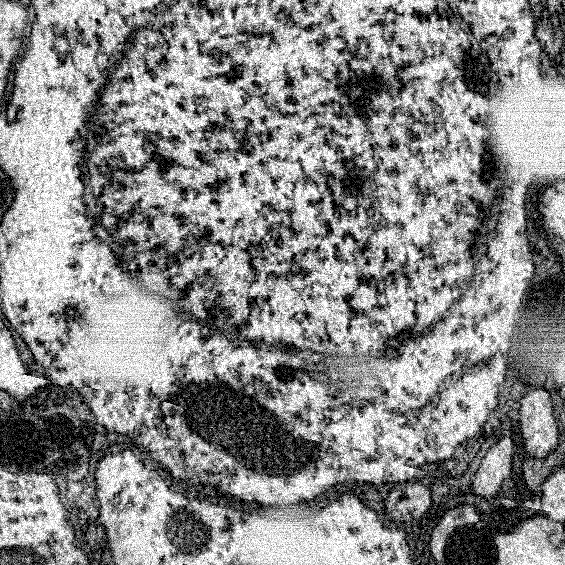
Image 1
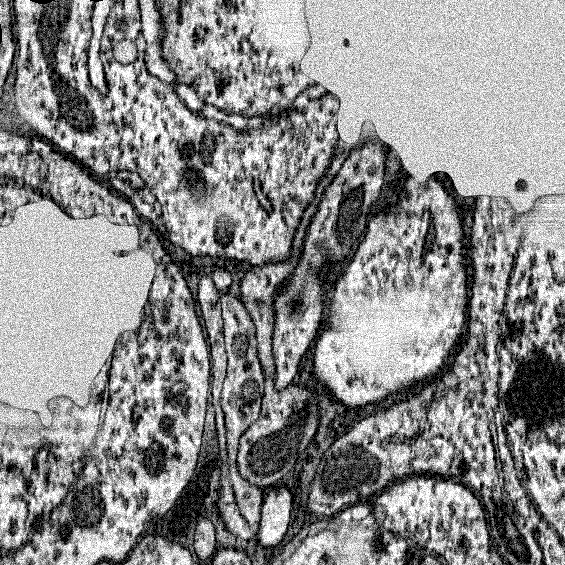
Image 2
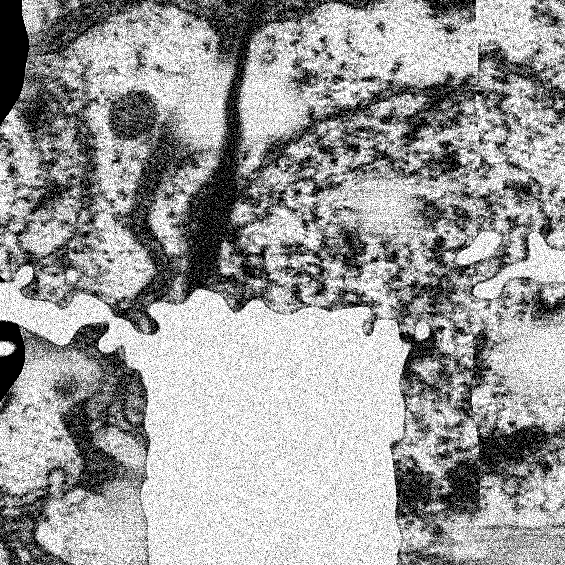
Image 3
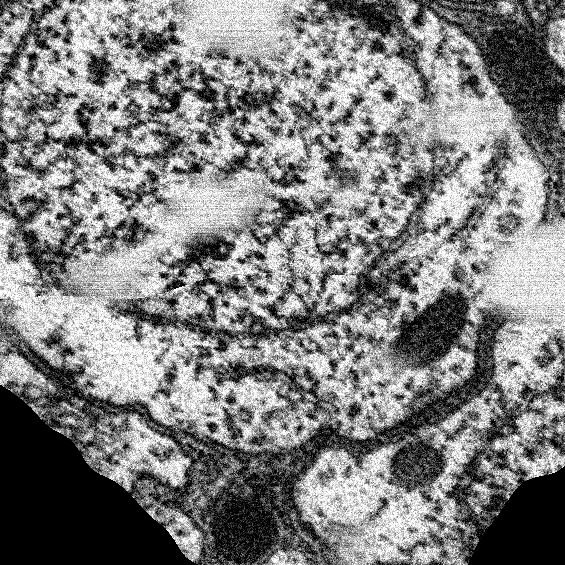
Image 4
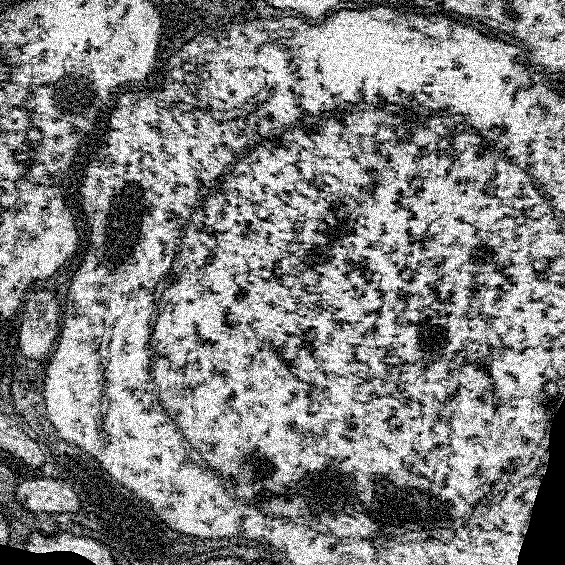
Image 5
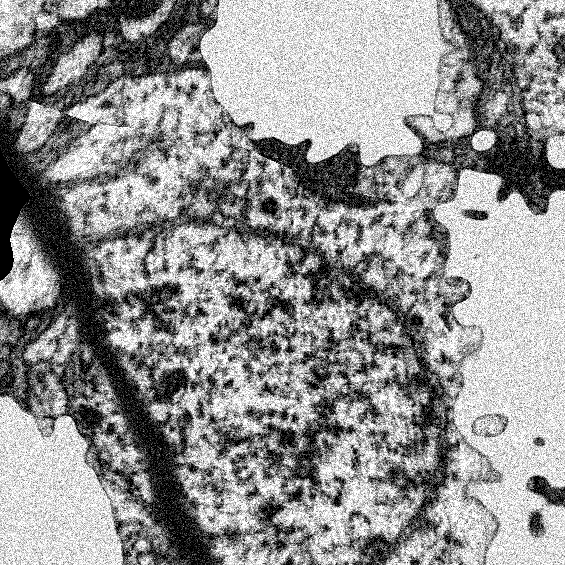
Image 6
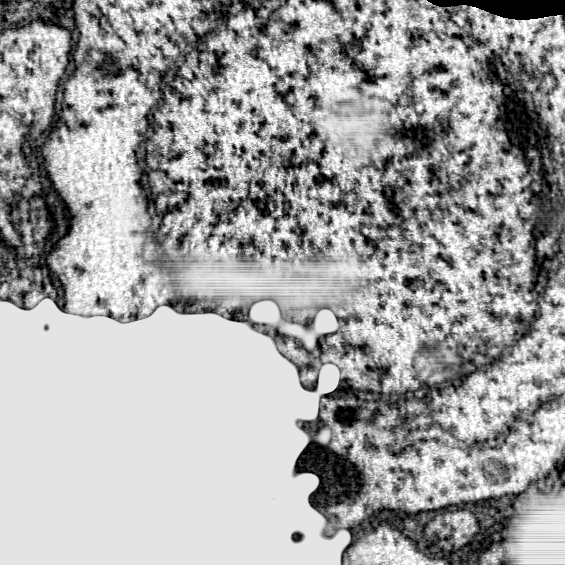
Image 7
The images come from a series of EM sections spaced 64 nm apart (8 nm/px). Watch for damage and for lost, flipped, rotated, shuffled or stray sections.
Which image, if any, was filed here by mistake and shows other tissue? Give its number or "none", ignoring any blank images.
2

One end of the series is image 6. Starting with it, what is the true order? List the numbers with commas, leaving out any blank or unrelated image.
6, 1, 7, 3, 4, 5

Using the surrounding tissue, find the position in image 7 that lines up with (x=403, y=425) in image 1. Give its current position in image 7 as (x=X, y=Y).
(x=468, y=457)

